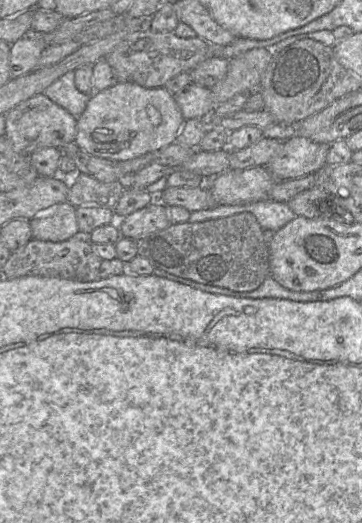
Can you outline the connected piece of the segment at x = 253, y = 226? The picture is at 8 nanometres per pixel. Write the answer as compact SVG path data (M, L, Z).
M247 212L203 222L171 224L159 232L139 238L136 244L138 255L146 258L154 268L201 284L235 292L253 291L270 275L269 249L264 241L263 229L256 218Z

